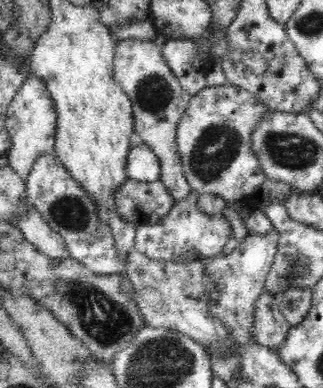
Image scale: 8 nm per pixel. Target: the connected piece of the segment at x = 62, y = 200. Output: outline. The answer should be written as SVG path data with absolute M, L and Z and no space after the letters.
M56 152L41 155L36 160L35 166L32 168L32 172L30 172L26 180L26 188L28 200L42 216L44 222L48 224L48 227L50 227L52 231L62 236L70 258L81 262L98 275L114 274L118 272L124 274L127 256L134 247L130 248L127 254L119 254L112 228L110 224L100 219L96 201L90 200L90 195L88 195L88 193L80 187L80 184L76 183L76 180L70 176L70 173L68 173L62 161L56 157Z

